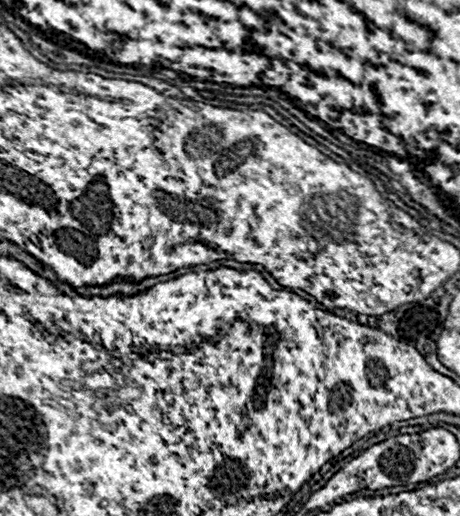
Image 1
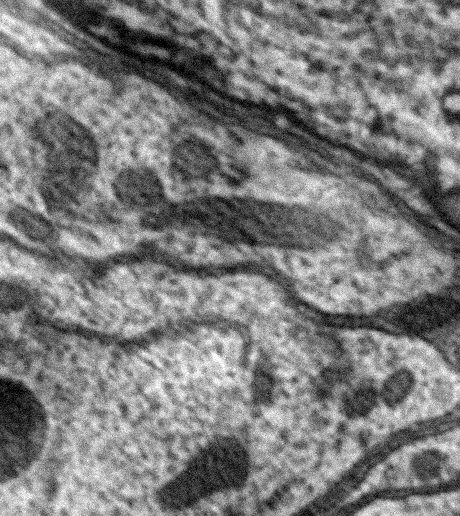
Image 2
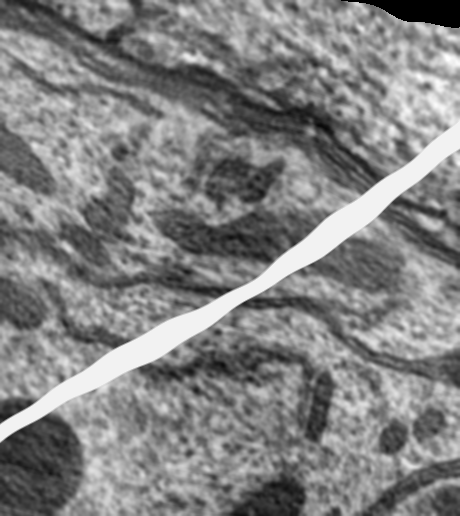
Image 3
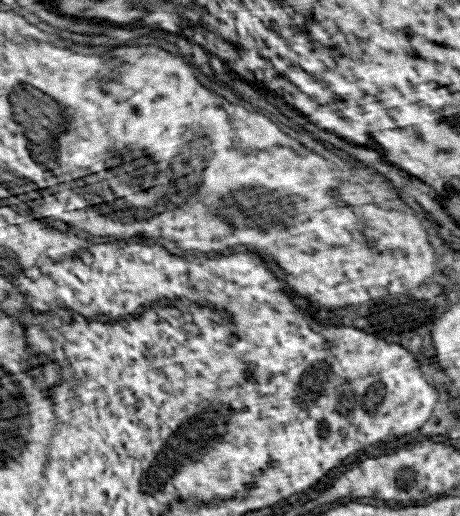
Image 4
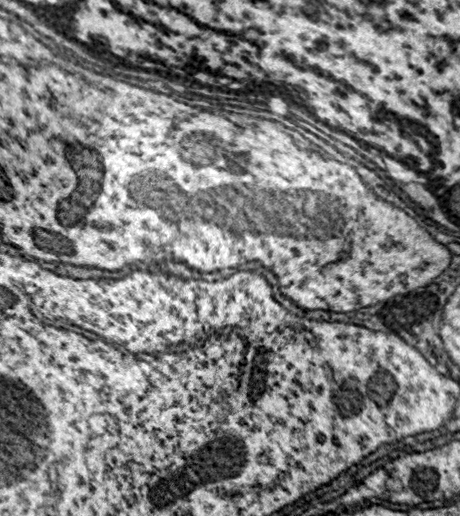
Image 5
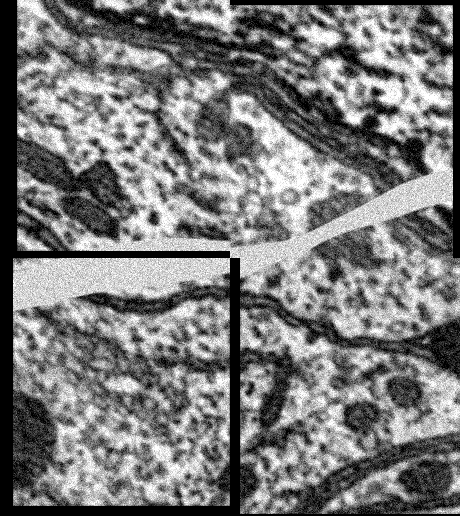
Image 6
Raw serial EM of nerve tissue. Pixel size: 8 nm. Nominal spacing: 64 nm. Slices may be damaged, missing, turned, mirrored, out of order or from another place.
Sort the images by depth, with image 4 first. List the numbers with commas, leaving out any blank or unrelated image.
4, 2, 5, 3, 1, 6

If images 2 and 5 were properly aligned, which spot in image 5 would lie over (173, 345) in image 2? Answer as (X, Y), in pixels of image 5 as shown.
(185, 356)

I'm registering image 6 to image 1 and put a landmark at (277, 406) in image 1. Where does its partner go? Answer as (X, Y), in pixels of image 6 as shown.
(291, 419)

